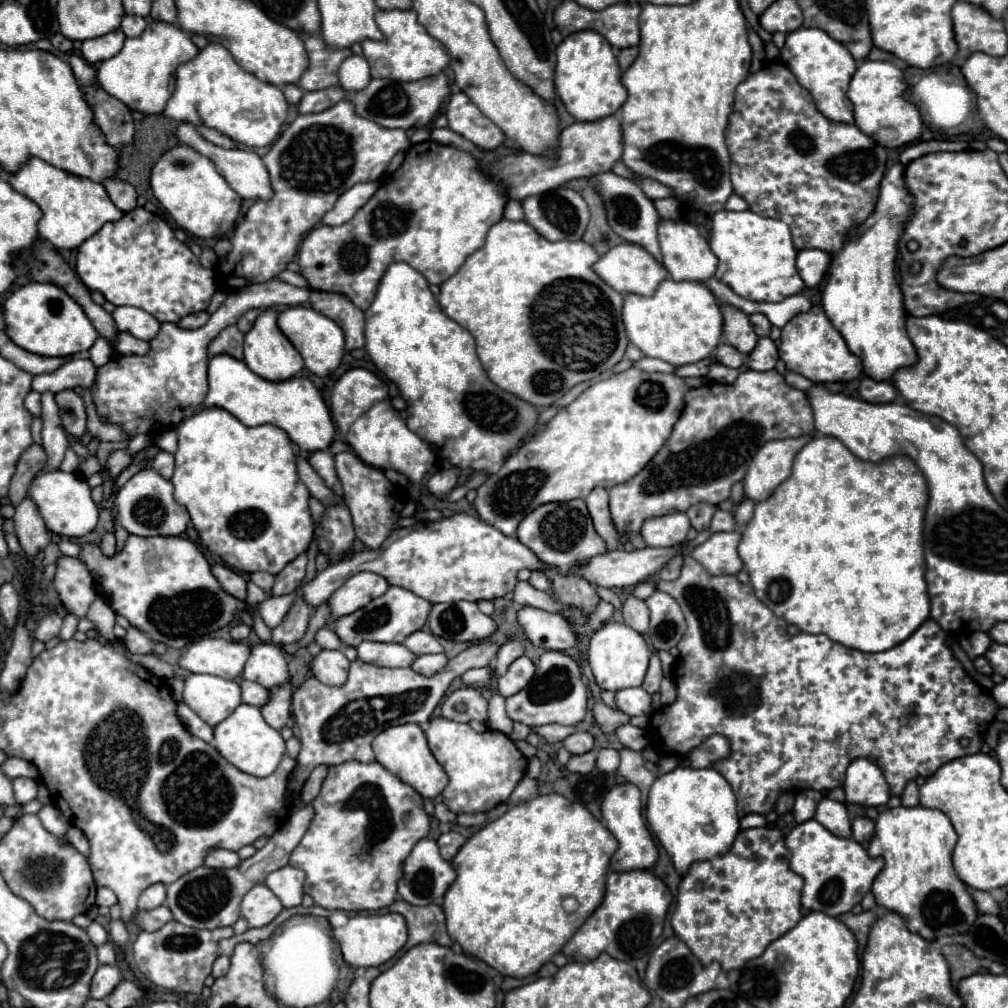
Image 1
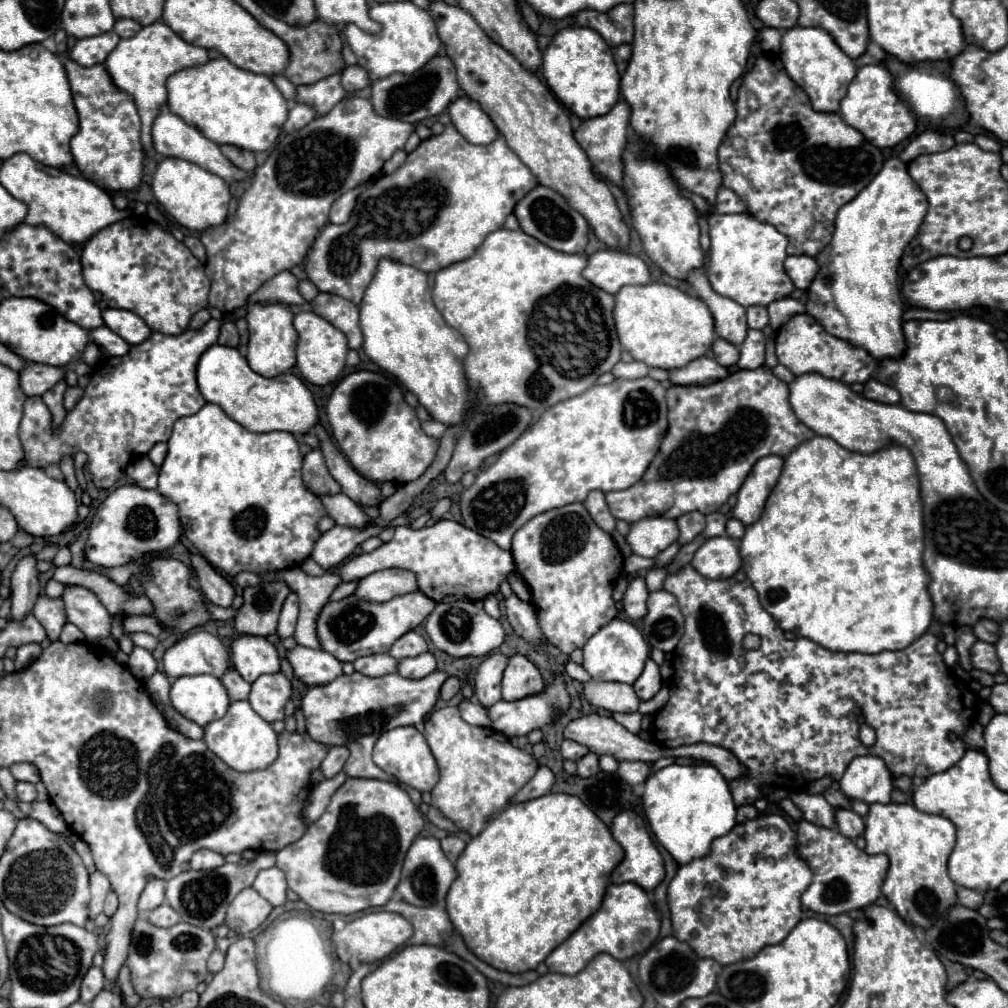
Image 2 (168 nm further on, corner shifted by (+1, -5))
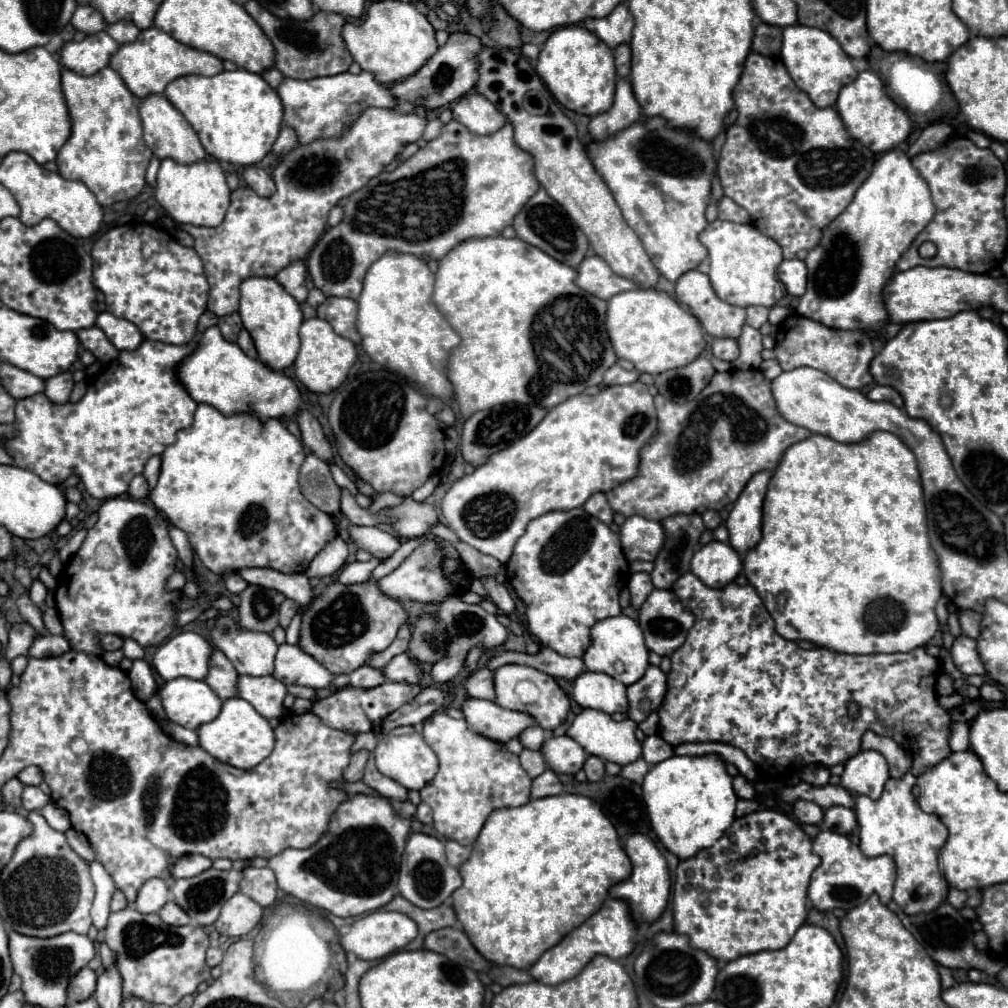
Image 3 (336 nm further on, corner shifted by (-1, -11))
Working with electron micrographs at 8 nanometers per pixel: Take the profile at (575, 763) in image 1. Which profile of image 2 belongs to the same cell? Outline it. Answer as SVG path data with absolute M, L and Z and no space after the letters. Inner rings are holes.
M588 753L584 755L584 759L578 761L578 775L580 777L592 777L600 771L598 767L598 755L596 753Z

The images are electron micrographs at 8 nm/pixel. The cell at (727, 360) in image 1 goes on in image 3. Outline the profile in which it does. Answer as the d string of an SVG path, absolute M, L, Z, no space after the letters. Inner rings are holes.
M714 339L712 343L712 353L716 359L720 361L736 361L738 359L738 343L736 341L730 341L730 339Z

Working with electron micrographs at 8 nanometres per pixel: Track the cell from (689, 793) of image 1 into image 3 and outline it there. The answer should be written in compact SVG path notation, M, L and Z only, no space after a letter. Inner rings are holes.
M674 755L650 767L650 773L646 773L646 781L642 783L642 795L656 837L680 861L696 857L702 849L708 849L726 833L726 829L734 823L734 809L738 801L732 789L732 777L726 773L724 761L718 755Z

